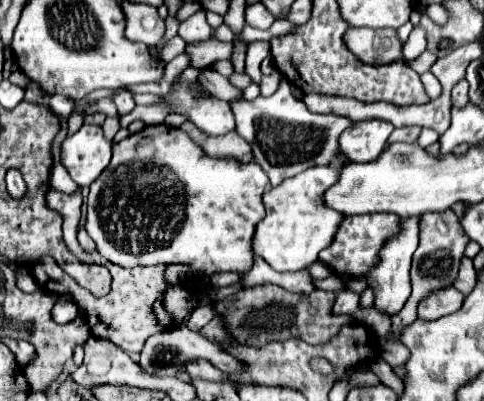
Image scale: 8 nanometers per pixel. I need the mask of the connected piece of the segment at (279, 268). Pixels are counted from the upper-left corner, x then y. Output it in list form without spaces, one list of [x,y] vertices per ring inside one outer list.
[[[316,166],[266,190],[262,198],[266,216],[258,222],[254,232],[252,240],[254,254],[262,256],[276,272],[296,272],[314,264],[318,252],[332,242],[336,228],[344,218],[340,212],[322,206],[320,198],[320,194],[326,188],[330,188],[336,180],[338,168]]]

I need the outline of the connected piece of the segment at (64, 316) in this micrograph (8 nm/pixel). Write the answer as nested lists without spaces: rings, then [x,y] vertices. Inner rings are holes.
[[[58,300],[52,308],[52,318],[56,320],[56,324],[66,324],[74,318],[74,302],[66,302],[66,300]]]

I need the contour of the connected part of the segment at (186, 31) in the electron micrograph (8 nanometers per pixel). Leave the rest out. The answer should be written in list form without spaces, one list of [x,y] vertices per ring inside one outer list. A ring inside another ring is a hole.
[[[200,10],[200,12],[196,12],[194,16],[190,16],[188,20],[184,20],[184,22],[180,24],[178,34],[180,34],[186,42],[198,42],[198,40],[208,40],[208,38],[212,38],[212,28],[210,28],[208,22],[206,22],[204,10]]]

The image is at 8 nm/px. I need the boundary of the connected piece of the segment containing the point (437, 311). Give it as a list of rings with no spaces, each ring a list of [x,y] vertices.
[[[454,286],[446,288],[446,292],[436,292],[434,296],[426,296],[426,300],[418,304],[418,318],[438,320],[442,316],[448,316],[462,306],[462,300],[464,296]]]

